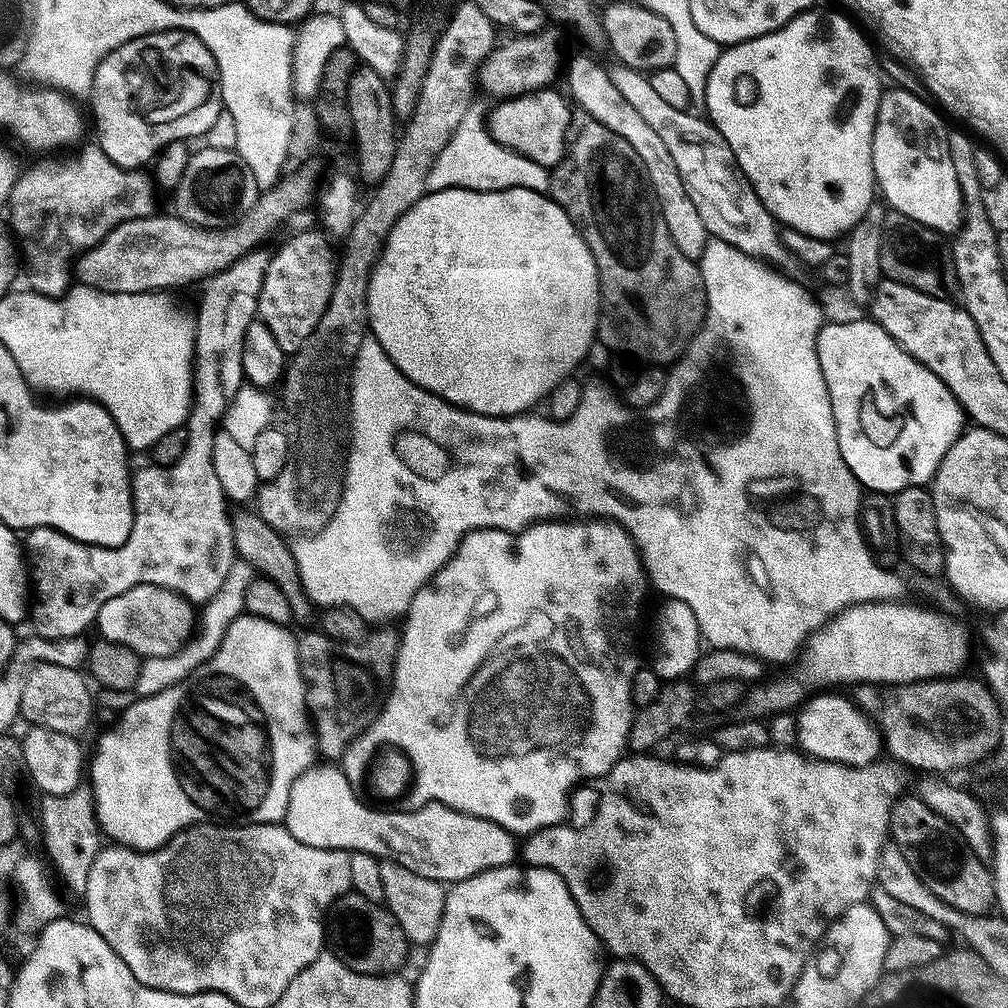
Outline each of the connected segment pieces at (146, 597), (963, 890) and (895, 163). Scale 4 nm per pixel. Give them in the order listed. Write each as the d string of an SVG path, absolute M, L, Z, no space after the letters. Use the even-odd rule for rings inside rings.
M139 584L118 598L110 598L96 615L95 627L105 641L128 647L141 658L151 656L168 656L179 651L192 639L197 631L196 612L192 601L172 592L169 588L153 584Z
M905 795L892 808L890 836L895 847L906 854L906 862L954 910L971 916L987 916L996 902L996 881L989 865L980 860L962 834L946 818L942 818L927 803Z
M904 88L880 93L872 135L872 165L878 192L888 199L891 211L906 214L941 234L952 234L962 223L961 184L956 177L948 132L940 121L941 113L921 96Z

